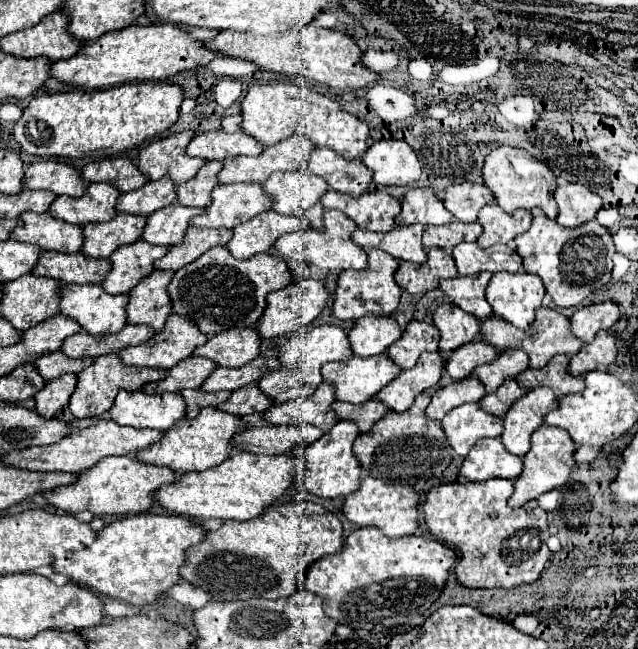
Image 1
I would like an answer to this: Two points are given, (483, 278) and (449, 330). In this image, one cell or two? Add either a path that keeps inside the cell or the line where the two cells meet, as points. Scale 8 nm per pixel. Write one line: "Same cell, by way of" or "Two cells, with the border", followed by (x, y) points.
Two cells, with the border (448, 300), (454, 302), (458, 307), (460, 307), (460, 309), (466, 311), (466, 313), (471, 313), (480, 321)

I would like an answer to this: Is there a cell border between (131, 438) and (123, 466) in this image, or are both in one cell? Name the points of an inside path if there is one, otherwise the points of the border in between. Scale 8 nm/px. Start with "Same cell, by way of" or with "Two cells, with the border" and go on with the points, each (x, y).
Two cells, with the border (77, 476), (95, 467), (98, 461), (106, 457), (135, 454)

